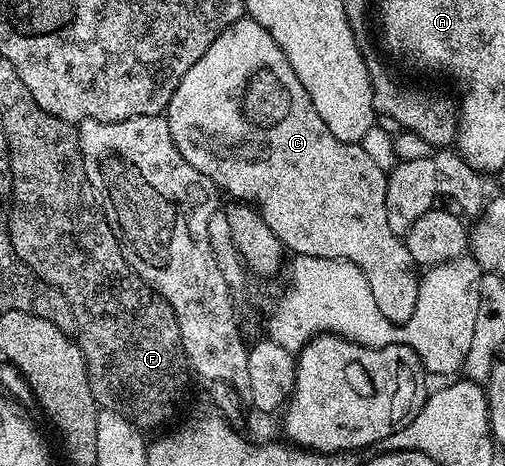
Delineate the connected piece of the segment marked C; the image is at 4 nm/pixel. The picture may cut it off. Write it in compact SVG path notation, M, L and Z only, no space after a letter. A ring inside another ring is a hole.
M241 18L210 42L210 50L178 82L166 119L178 154L213 180L221 193L229 192L233 201L251 204L289 253L354 262L368 280L374 302L386 319L404 325L415 314L421 273L403 239L386 222L385 169L379 168L360 144L338 142L330 134L326 122L318 118L310 94L302 90L298 74L286 62L286 54L256 20Z

